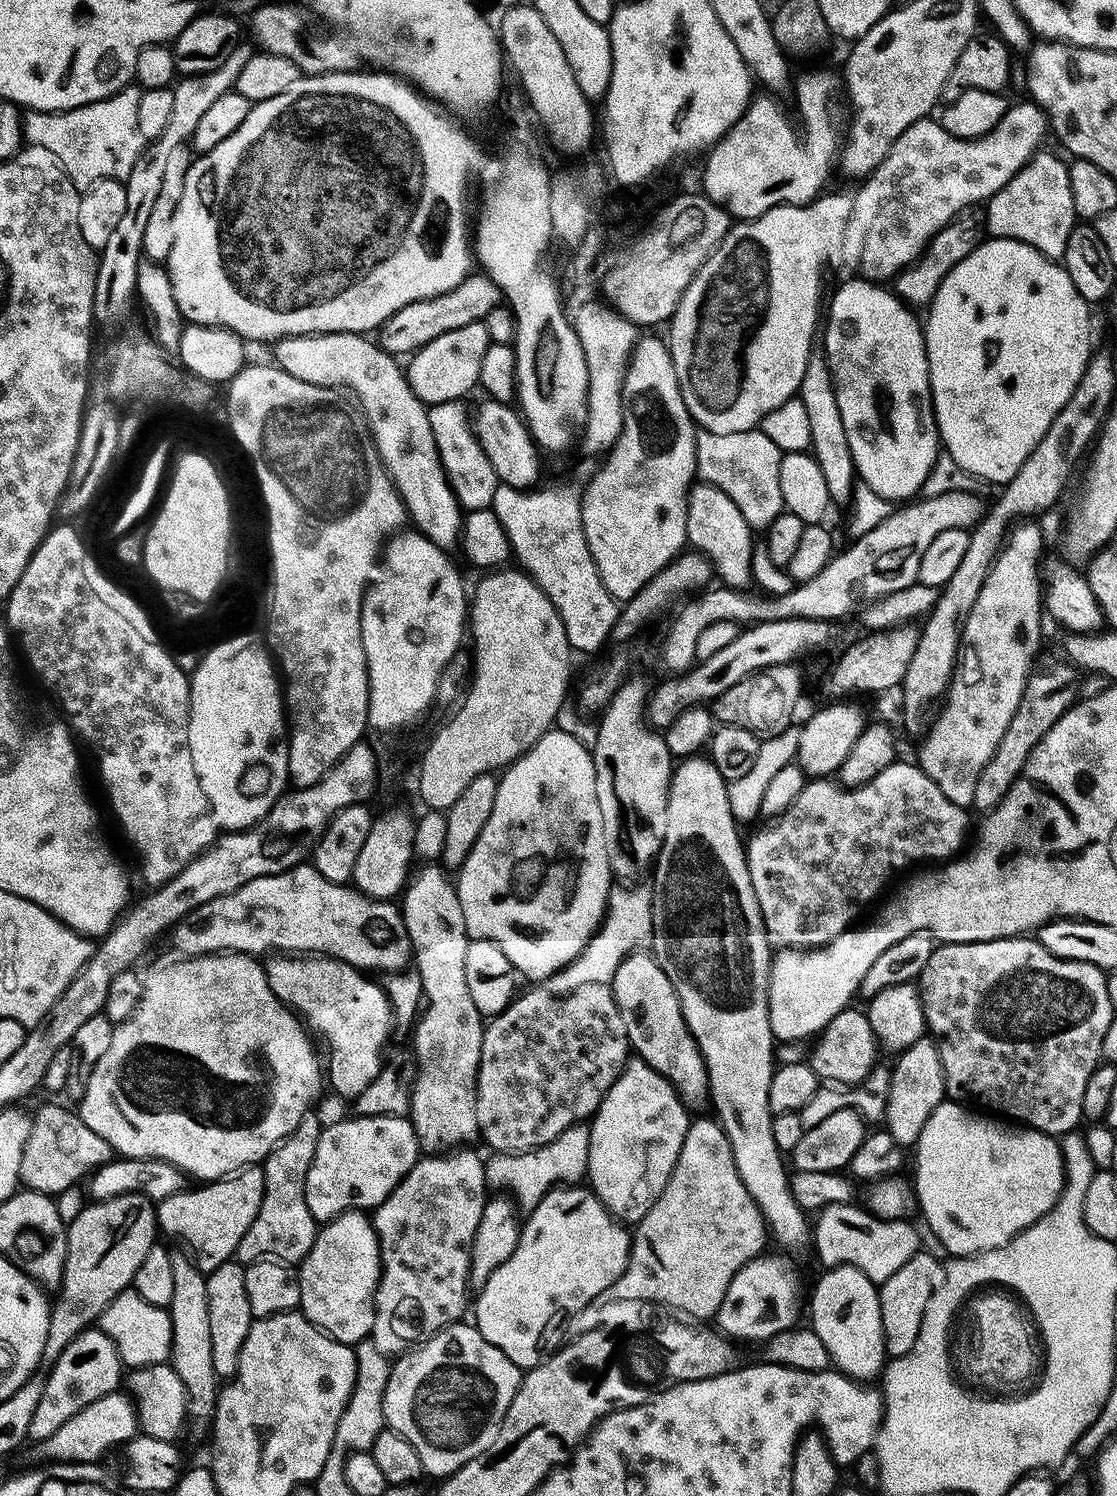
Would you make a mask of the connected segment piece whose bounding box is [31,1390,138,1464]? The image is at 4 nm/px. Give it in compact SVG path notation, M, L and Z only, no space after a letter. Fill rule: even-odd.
M117 1390L98 1398L98 1402L90 1402L90 1406L82 1406L82 1410L58 1426L50 1438L35 1441L31 1445L32 1456L36 1462L61 1460L64 1464L88 1464L106 1455L111 1448L119 1449L127 1444L137 1432L136 1405L127 1391Z

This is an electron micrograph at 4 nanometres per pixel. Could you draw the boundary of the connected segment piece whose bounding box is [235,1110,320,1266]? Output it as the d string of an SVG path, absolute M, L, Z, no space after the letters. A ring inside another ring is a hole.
M312 1110L305 1112L288 1138L280 1141L276 1149L262 1162L262 1206L258 1206L254 1222L250 1222L250 1230L242 1234L242 1242L238 1242L235 1254L235 1259L245 1266L265 1258L281 1262L299 1262L314 1246L318 1221L310 1214L310 1206L306 1206L306 1174L310 1170L310 1162L314 1162L314 1150L318 1150L320 1136L304 1136L304 1126L306 1118L314 1118L316 1115Z

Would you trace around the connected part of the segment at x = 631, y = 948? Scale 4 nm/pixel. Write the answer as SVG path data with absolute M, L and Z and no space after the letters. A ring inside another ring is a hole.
M649 885L636 886L630 890L613 890L608 894L605 917L595 935L588 940L583 951L567 965L546 980L549 992L564 995L578 986L609 983L617 966L635 951L647 951L653 942L653 898Z

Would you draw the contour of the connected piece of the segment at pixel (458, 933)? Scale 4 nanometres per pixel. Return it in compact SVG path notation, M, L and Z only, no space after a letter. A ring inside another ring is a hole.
M428 862L420 867L424 868L418 869L417 867L415 869L410 883L402 892L402 899L404 898L404 904L402 903L404 925L406 926L408 937L412 943L414 968L420 973L423 999L426 1001L414 1025L414 1039L416 1038L416 1052L414 1052L416 1078L412 1084L410 1119L412 1129L415 1130L416 1137L420 1139L421 1149L428 1154L439 1154L445 1150L455 1149L457 1146L467 1145L469 1142L472 1142L474 1138L477 1139L480 1123L478 1122L478 1114L476 1113L476 1072L480 1069L480 1059L484 1053L484 1029L486 1027L486 1020L485 1017L480 1015L478 1006L474 1006L474 998L470 998L470 986L466 986L466 950L468 949L470 937L466 930L466 918L462 918L462 906L458 902L456 885L450 879L450 876L448 880L447 875L449 875L449 873L445 871L439 863Z

